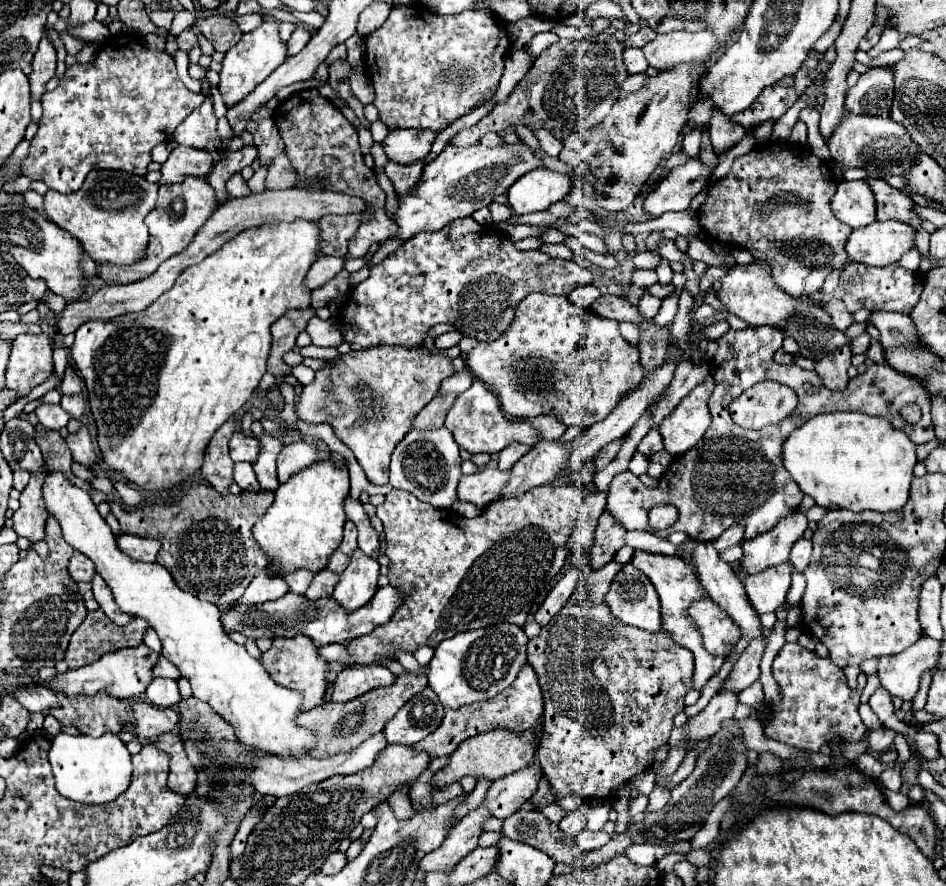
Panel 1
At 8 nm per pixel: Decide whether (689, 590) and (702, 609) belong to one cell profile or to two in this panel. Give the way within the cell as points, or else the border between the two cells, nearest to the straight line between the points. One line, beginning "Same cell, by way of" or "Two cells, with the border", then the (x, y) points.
Two cells, with the border (705, 592), (704, 597), (694, 601), (688, 611), (698, 624), (703, 637), (704, 647), (711, 654), (725, 658)

